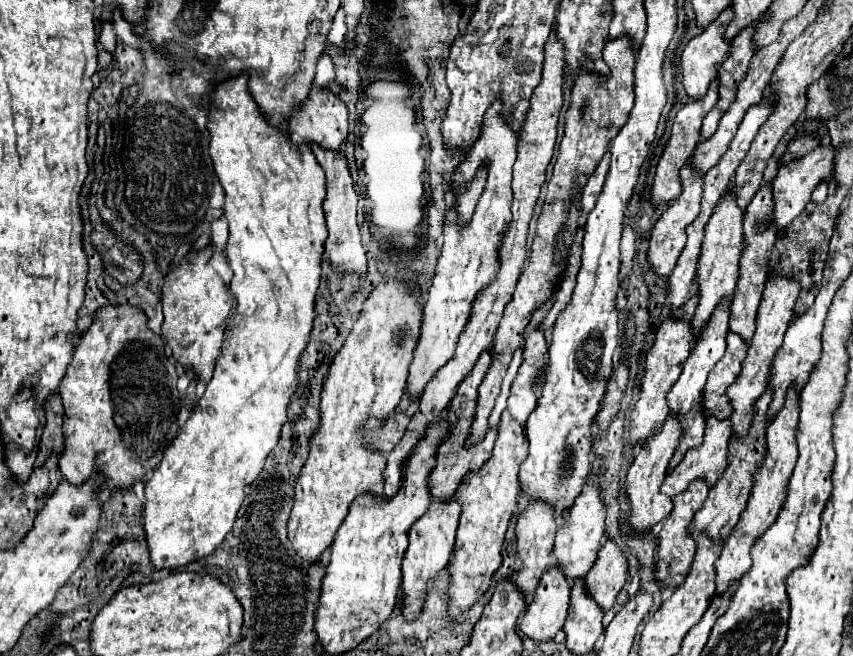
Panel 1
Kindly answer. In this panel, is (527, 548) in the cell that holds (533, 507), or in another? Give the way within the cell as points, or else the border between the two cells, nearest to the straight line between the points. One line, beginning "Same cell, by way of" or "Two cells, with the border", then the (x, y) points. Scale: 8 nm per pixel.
Same cell, by way of (529, 528)

